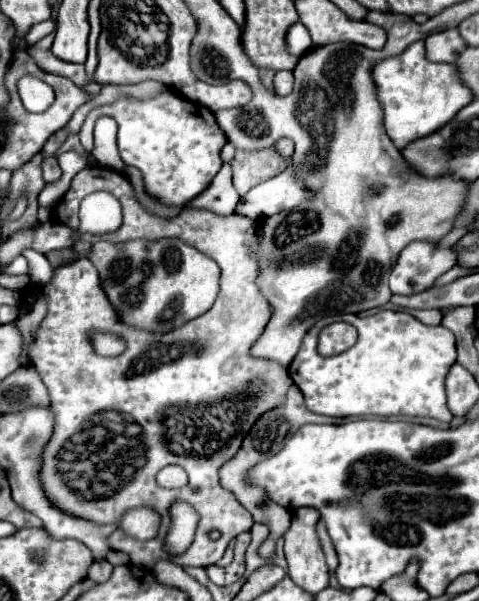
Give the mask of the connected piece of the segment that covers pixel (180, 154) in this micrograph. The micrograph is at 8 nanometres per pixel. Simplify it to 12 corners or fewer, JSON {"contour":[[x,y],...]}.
{"contour":[[173,92],[119,98],[81,126],[117,122],[149,194],[187,206],[221,170],[215,116]]}

